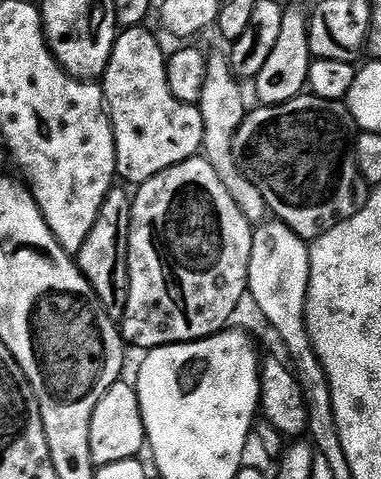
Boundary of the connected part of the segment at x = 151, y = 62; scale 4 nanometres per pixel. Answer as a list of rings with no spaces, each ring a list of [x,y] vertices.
[[[146,26],[120,30],[115,40],[111,60],[103,74],[101,86],[106,110],[111,116],[115,134],[115,169],[124,184],[138,185],[149,181],[157,173],[169,169],[186,159],[194,159],[203,150],[203,121],[200,108],[193,103],[182,103],[170,91],[167,80],[168,56],[163,53],[159,39]]]

